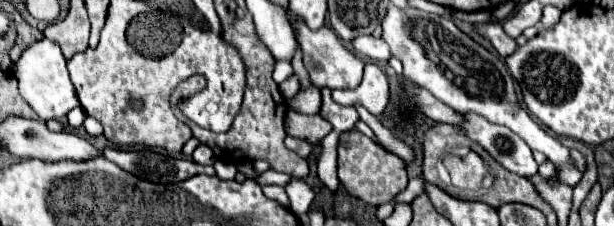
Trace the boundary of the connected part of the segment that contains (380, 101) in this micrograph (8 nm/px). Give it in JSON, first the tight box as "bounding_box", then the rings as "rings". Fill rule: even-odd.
{"bounding_box":[333,63,389,115],"rings":[[[367,63],[365,71],[363,71],[363,81],[359,83],[359,87],[335,89],[333,101],[341,103],[341,105],[351,105],[351,107],[360,103],[373,115],[381,115],[389,101],[387,75],[375,63]]]}

